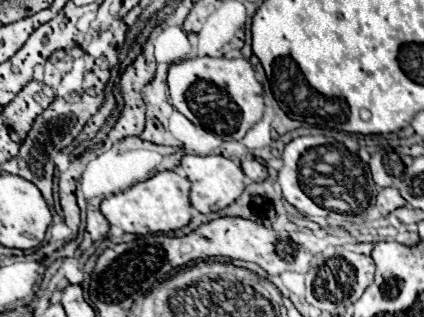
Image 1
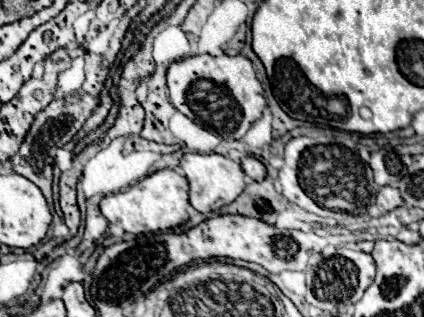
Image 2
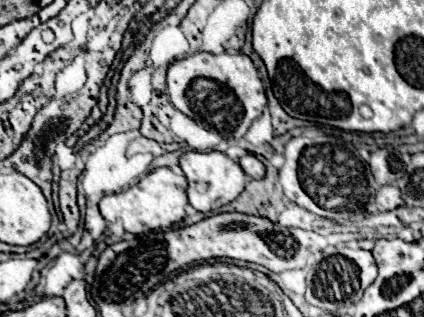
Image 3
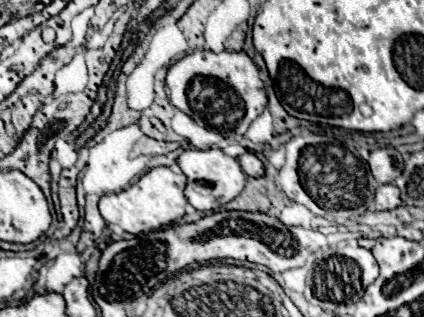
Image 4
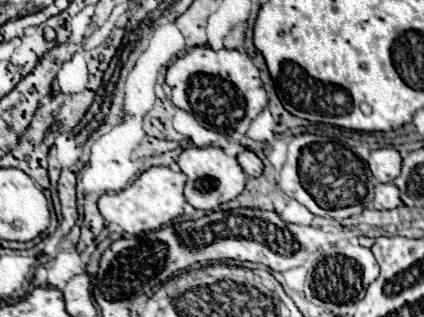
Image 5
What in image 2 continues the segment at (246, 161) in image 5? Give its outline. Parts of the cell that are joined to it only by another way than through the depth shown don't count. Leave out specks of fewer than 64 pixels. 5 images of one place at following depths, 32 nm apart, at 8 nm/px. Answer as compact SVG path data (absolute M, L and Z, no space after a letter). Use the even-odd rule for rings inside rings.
M244 156L242 158L242 170L256 182L266 178L266 166L260 160L256 160L254 156Z

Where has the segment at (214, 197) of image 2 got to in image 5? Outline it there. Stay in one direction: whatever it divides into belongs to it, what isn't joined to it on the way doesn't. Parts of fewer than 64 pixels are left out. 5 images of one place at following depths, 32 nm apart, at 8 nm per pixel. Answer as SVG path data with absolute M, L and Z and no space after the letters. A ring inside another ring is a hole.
M186 148L178 156L178 166L188 178L184 196L196 210L216 210L220 204L234 200L246 184L246 174L238 160L226 156L220 148Z

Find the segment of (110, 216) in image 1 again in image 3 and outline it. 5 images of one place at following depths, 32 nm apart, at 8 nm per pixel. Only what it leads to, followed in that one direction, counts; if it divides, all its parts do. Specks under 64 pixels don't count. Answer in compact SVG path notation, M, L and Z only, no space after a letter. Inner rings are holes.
M156 168L128 190L118 194L106 194L100 200L100 212L108 222L122 224L122 228L130 234L166 230L186 218L186 204L188 204L186 188L188 182L182 174L174 174L170 168Z

